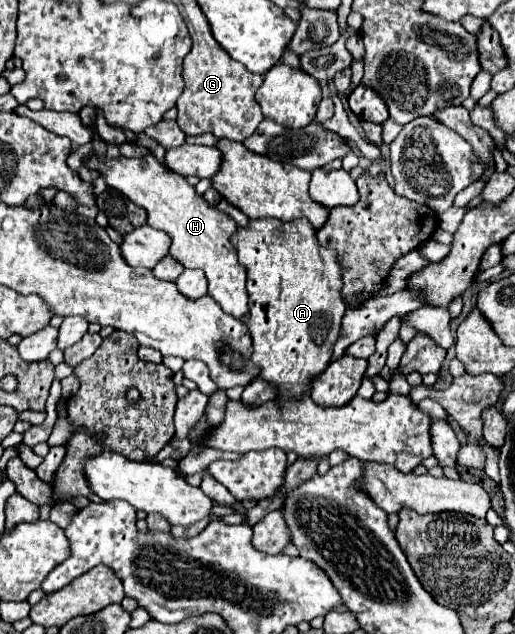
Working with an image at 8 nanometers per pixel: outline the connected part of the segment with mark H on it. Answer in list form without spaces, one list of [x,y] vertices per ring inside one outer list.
[[[90,154],[88,166],[102,172],[108,186],[120,190],[128,200],[142,206],[148,212],[148,224],[164,230],[172,238],[170,254],[184,264],[184,268],[202,268],[208,278],[208,294],[220,304],[220,308],[242,318],[248,312],[248,290],[246,290],[246,268],[238,264],[232,236],[236,234],[236,222],[218,208],[204,204],[204,198],[186,182],[184,176],[168,172],[154,156],[144,158],[118,158],[98,160]]]

